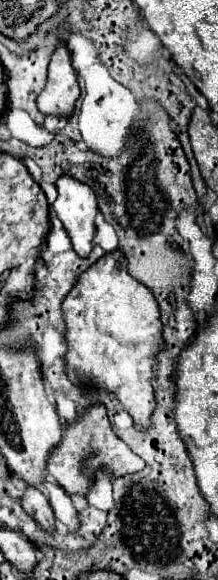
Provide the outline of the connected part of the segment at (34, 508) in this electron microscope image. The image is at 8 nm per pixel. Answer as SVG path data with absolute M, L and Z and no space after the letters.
M27 486L27 492L23 496L23 508L25 512L35 518L35 522L49 534L55 532L55 516L53 516L53 510L51 510L51 504L47 502L45 494L33 486Z

